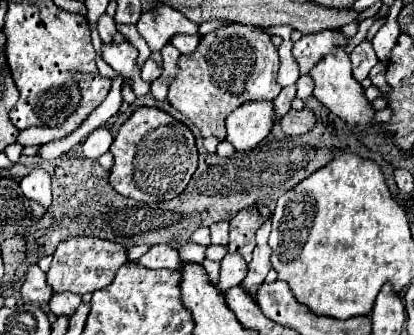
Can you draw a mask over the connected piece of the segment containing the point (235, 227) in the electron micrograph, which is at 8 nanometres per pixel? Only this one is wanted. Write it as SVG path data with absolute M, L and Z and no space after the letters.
M249 206L243 208L239 214L235 214L229 220L229 252L237 252L245 258L245 262L251 262L251 252L255 248L255 232L263 222L267 222L271 216L267 206Z

